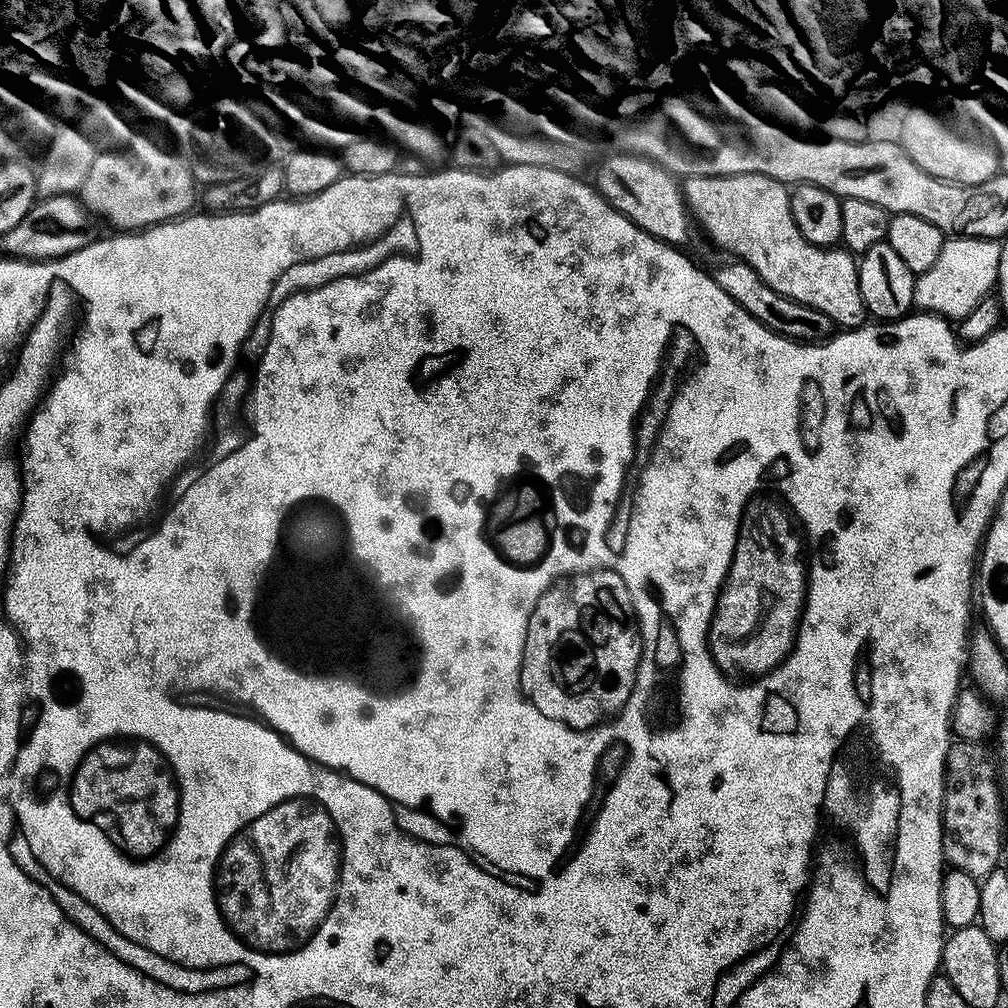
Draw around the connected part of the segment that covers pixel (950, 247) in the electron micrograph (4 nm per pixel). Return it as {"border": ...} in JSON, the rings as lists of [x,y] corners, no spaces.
{"border":[[[949,239],[943,248],[942,257],[926,275],[916,281],[915,300],[917,307],[929,315],[959,322],[977,309],[996,288],[998,266],[1001,264],[1002,246],[997,241]]]}

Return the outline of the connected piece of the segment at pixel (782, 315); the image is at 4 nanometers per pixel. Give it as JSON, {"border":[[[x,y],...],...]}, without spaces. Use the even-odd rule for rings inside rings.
{"border":[[[743,262],[728,263],[732,264],[725,266],[724,276],[722,275],[726,294],[730,294],[730,298],[734,298],[734,302],[738,302],[738,306],[742,306],[742,310],[746,310],[750,318],[762,322],[766,330],[799,344],[823,344],[825,340],[831,340],[837,335],[838,326],[829,316],[822,314],[822,310],[814,310],[810,306],[799,304],[778,294],[778,290],[762,282],[760,275],[750,265]]]}

